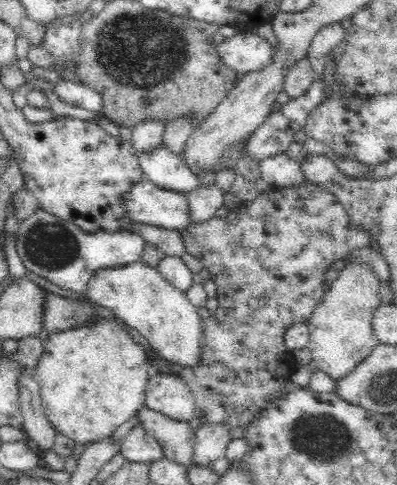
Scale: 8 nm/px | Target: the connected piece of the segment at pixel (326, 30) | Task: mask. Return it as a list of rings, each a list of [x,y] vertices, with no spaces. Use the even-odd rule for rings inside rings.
[[[340,22],[324,25],[320,31],[313,37],[310,47],[307,51],[307,58],[314,70],[315,79],[322,79],[324,63],[332,49],[340,45],[344,39],[345,30]]]

